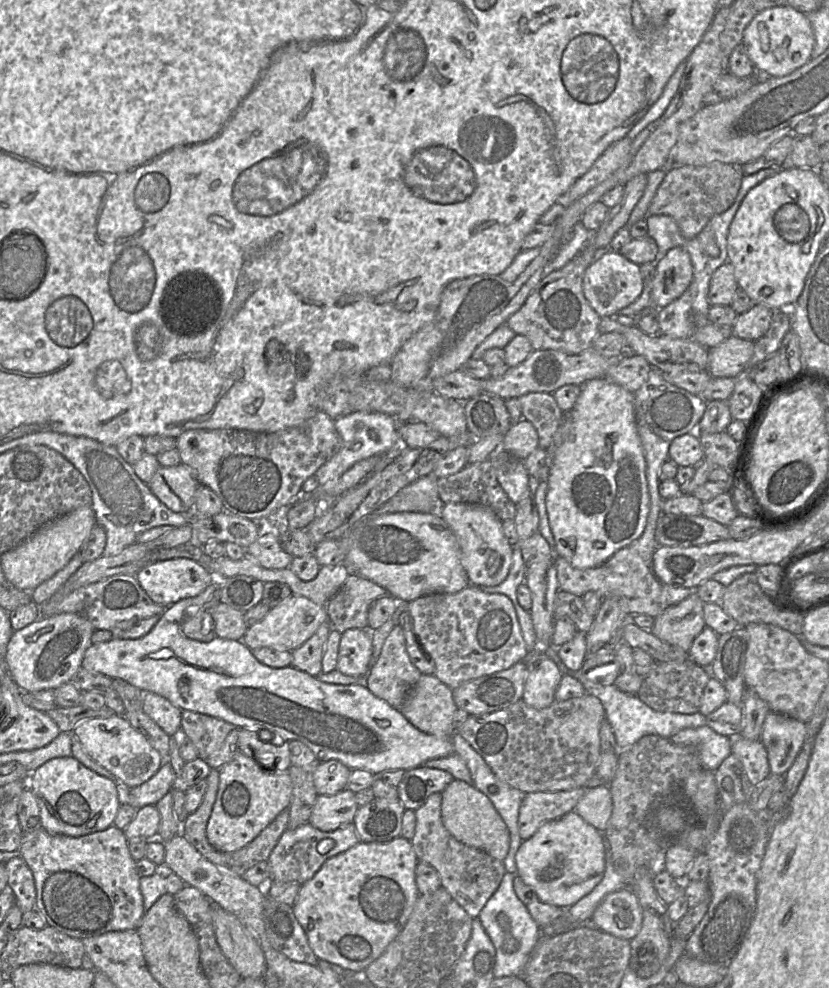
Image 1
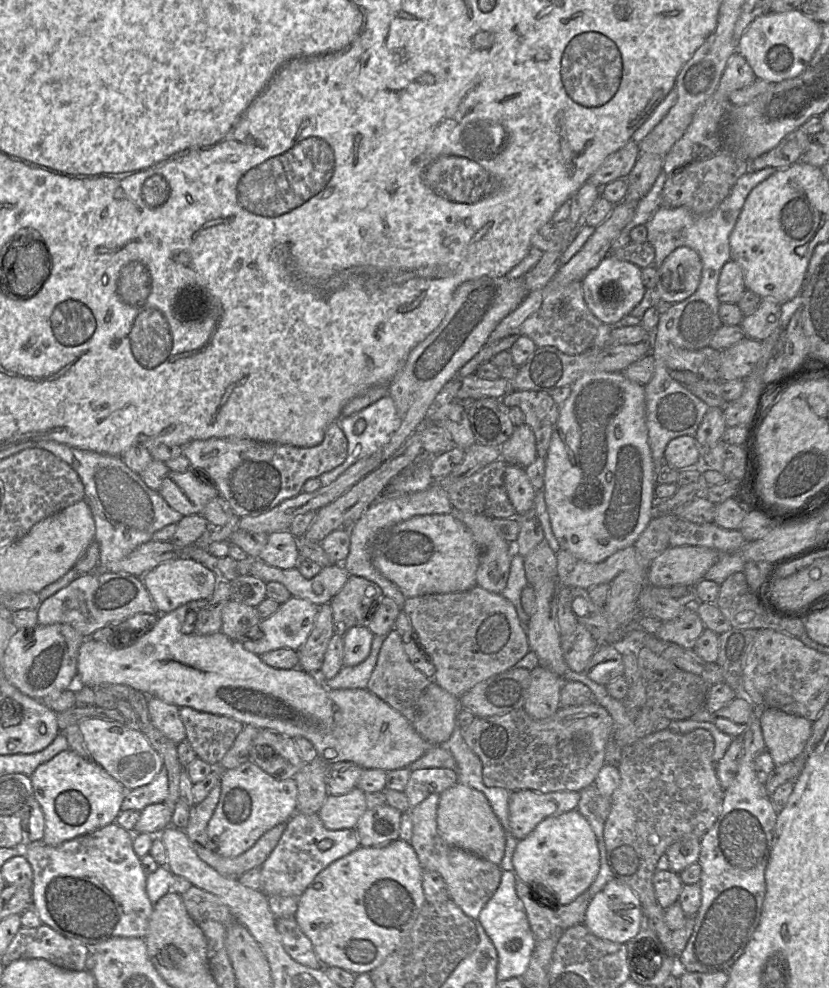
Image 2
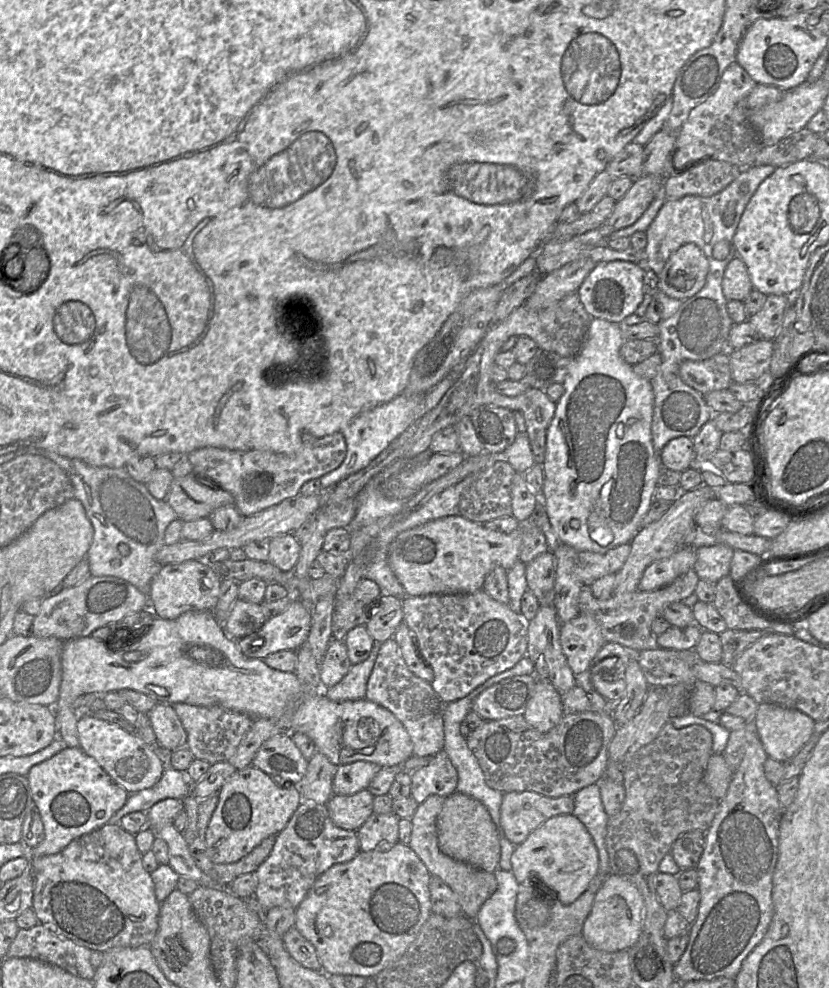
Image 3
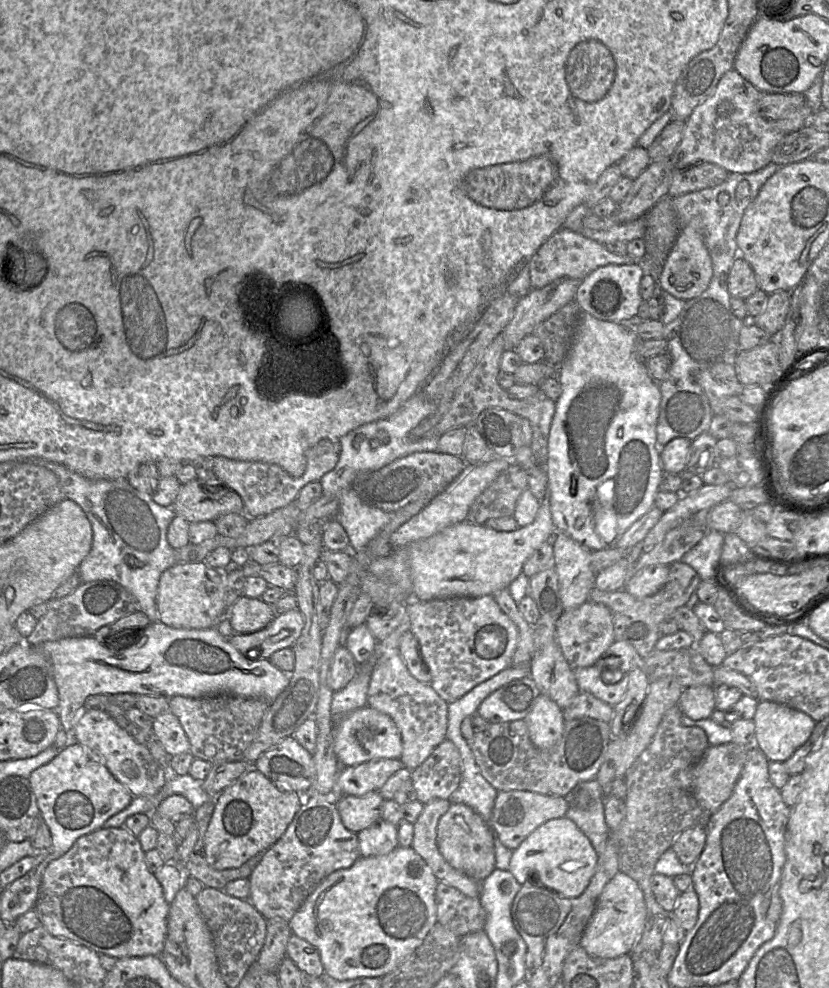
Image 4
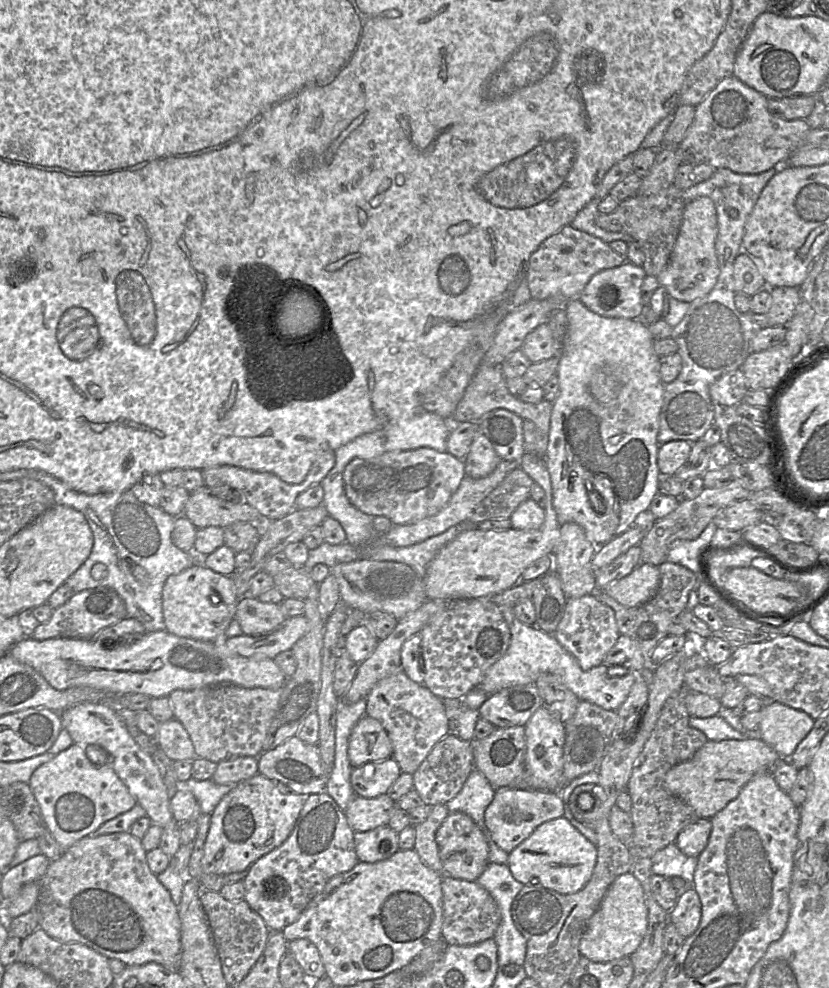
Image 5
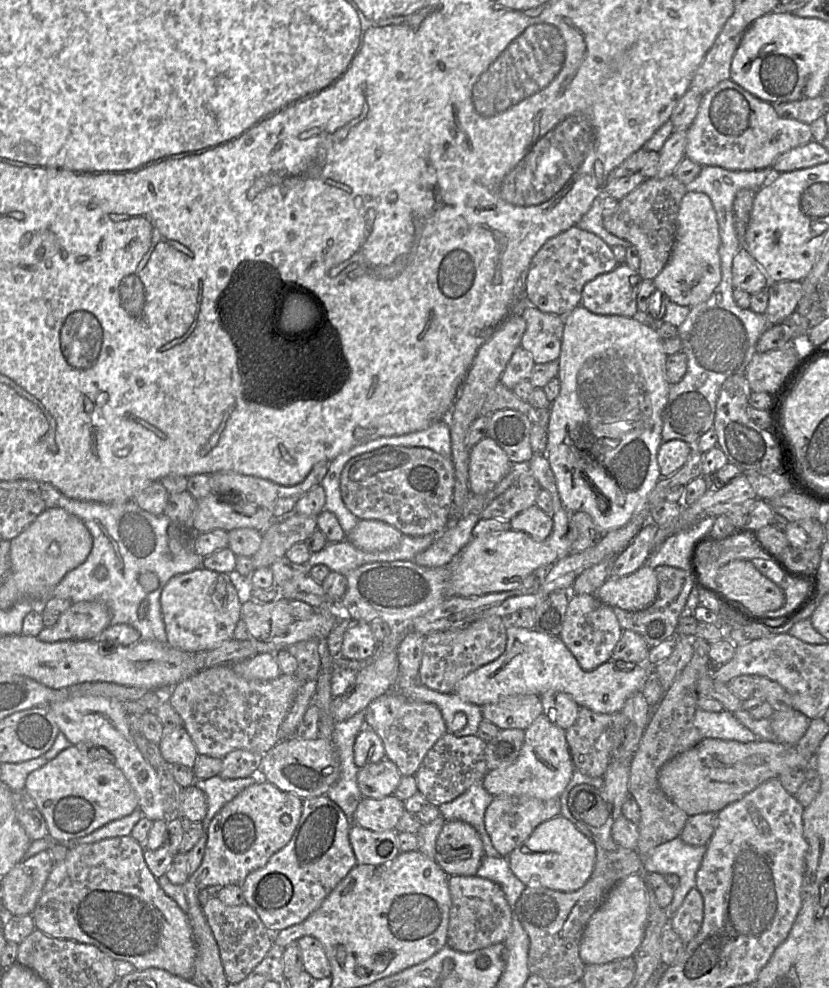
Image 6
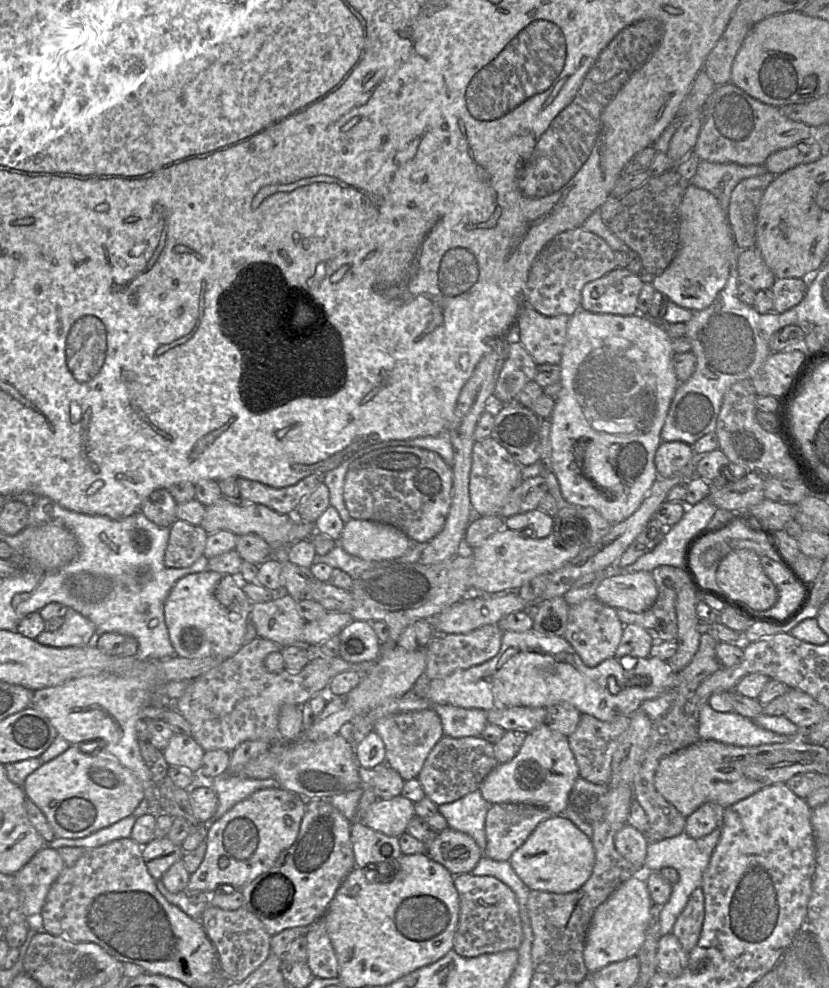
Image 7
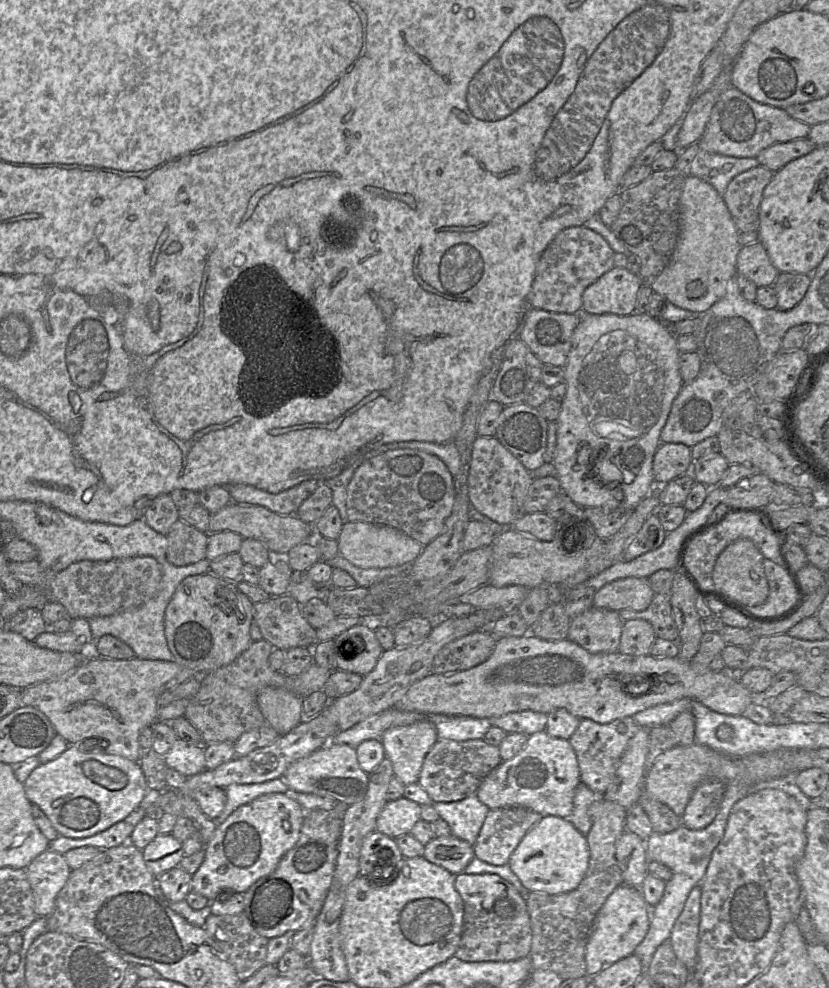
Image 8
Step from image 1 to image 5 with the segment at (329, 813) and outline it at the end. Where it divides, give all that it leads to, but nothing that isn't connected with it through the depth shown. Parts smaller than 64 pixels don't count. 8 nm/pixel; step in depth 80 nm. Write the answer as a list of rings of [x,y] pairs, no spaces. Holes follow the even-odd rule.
[[[388,794],[375,798],[355,796],[344,810],[349,826],[355,832],[365,832],[388,826],[392,810],[397,805]]]

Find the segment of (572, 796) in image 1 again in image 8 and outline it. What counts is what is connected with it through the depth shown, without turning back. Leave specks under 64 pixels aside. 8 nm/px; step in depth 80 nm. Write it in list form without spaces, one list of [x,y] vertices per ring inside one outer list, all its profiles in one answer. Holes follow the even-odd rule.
[[[519,806],[489,810],[473,845],[474,857],[491,865],[508,864],[521,840],[542,817]]]

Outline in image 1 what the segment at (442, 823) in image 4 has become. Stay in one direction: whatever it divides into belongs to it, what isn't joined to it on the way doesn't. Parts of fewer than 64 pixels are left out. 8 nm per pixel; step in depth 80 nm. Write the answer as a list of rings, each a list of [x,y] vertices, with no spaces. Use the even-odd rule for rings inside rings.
[[[456,779],[441,794],[442,821],[449,833],[463,844],[483,850],[493,858],[503,861],[509,851],[510,834],[490,799],[473,784]]]

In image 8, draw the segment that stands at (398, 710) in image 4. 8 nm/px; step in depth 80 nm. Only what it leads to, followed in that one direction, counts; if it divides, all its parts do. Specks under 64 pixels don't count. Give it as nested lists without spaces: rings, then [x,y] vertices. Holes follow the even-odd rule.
[[[420,721],[410,725],[392,727],[386,730],[381,737],[385,757],[388,758],[393,765],[394,777],[405,786],[418,783],[424,759],[437,741],[436,726],[430,721]]]

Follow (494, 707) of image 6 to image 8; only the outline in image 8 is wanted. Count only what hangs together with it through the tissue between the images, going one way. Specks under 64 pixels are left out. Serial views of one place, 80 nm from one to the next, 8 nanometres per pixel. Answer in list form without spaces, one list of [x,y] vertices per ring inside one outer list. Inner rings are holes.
[[[526,710],[507,713],[489,720],[493,726],[501,728],[507,734],[522,733],[530,736],[546,729],[547,714]]]

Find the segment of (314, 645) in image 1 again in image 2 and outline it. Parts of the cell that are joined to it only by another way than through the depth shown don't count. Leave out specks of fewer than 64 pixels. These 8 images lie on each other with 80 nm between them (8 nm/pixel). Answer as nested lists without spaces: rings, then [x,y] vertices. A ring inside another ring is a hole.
[[[330,604],[318,606],[312,630],[305,643],[297,651],[299,668],[318,676],[326,649],[333,634],[333,616]]]

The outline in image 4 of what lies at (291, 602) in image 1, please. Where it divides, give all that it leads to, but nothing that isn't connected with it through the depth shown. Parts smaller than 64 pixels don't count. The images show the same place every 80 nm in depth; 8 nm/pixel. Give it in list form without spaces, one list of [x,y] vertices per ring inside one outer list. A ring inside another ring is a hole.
[[[294,609],[276,617],[265,628],[248,634],[234,633],[230,644],[250,660],[267,659],[284,648],[292,648],[304,628],[304,617]]]

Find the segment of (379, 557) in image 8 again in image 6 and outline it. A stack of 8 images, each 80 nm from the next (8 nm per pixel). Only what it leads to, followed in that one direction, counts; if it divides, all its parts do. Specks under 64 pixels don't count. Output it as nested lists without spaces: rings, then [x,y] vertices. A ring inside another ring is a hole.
[[[359,520],[347,534],[348,540],[356,548],[367,551],[383,551],[399,544],[403,534],[394,526],[380,520]]]

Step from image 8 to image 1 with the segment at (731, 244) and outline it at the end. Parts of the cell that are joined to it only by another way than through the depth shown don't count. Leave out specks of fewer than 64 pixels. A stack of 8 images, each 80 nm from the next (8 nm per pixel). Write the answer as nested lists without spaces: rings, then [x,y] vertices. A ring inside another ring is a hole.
[[[674,247],[656,262],[651,304],[663,308],[679,298],[693,278],[690,255],[683,247]]]

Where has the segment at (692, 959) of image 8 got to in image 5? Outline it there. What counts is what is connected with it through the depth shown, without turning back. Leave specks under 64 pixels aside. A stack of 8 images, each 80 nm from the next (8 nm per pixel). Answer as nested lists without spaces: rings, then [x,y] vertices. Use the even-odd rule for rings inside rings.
[[[694,888],[680,893],[674,908],[669,912],[669,923],[677,928],[683,938],[691,936],[701,921],[702,904]]]

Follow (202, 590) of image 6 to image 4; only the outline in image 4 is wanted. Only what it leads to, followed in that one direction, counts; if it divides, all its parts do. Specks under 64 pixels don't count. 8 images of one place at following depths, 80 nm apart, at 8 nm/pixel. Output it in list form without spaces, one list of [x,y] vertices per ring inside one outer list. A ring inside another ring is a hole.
[[[177,562],[160,576],[157,593],[159,621],[177,629],[206,629],[217,627],[229,614],[224,602],[224,572],[202,562]]]

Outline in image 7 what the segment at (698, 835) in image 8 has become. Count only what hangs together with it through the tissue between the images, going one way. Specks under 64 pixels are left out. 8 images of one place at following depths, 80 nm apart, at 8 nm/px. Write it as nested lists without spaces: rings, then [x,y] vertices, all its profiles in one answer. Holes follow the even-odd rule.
[[[718,825],[710,834],[693,839],[685,831],[681,834],[658,842],[649,843],[645,859],[645,872],[659,872],[662,868],[672,867],[678,871],[679,881],[672,885],[672,892],[666,904],[660,908],[654,907],[654,913],[660,925],[661,936],[669,934],[673,926],[686,907],[689,897],[702,884],[703,874],[706,871],[711,855],[720,839],[722,825]]]

